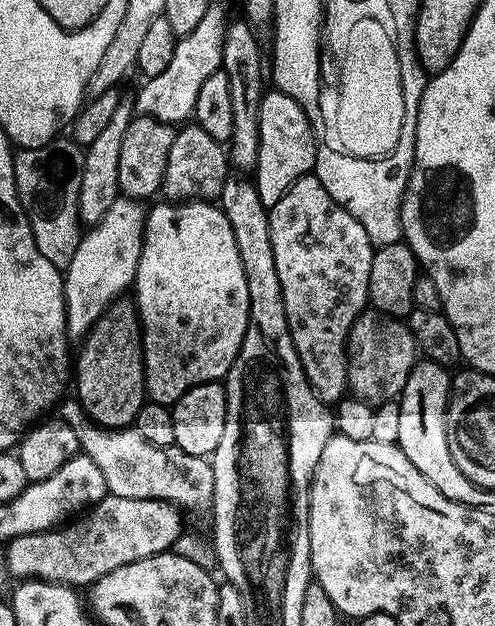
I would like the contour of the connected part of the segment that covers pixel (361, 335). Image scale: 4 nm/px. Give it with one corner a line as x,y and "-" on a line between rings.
365,311
348,336
348,389
361,401
395,401
406,387
406,379
417,360
416,341
401,318

